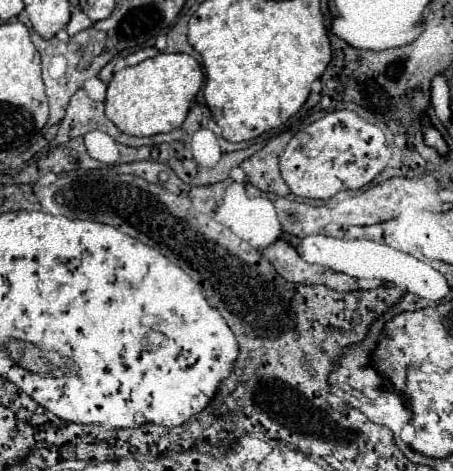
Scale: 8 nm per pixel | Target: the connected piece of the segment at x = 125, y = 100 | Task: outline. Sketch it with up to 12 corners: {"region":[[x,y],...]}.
{"region":[[189,54],[113,74],[105,114],[129,136],[183,124],[203,84]]}

